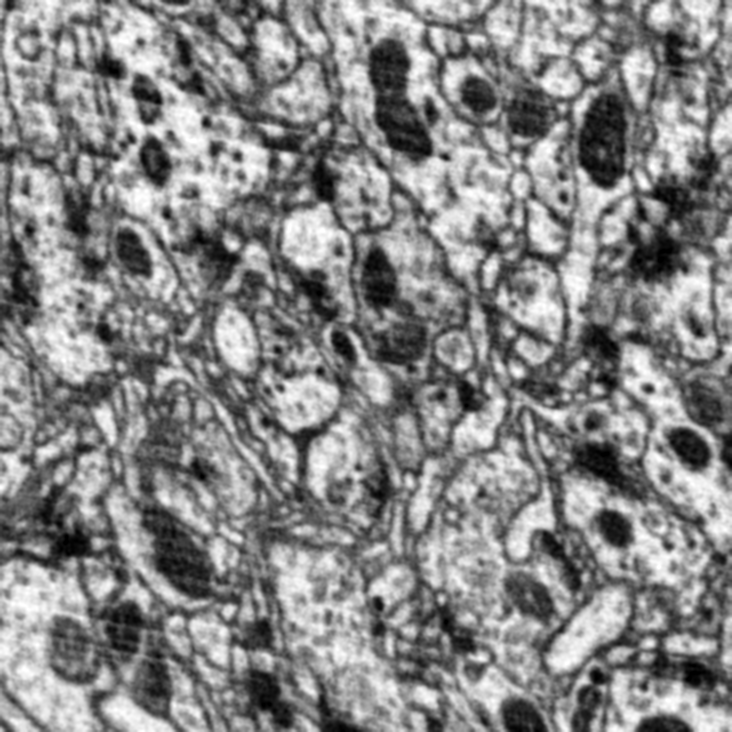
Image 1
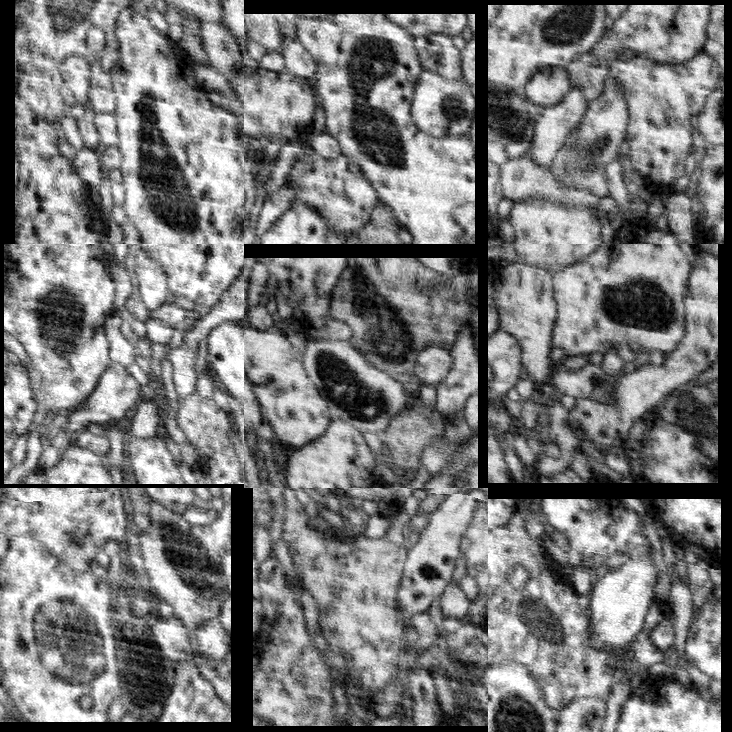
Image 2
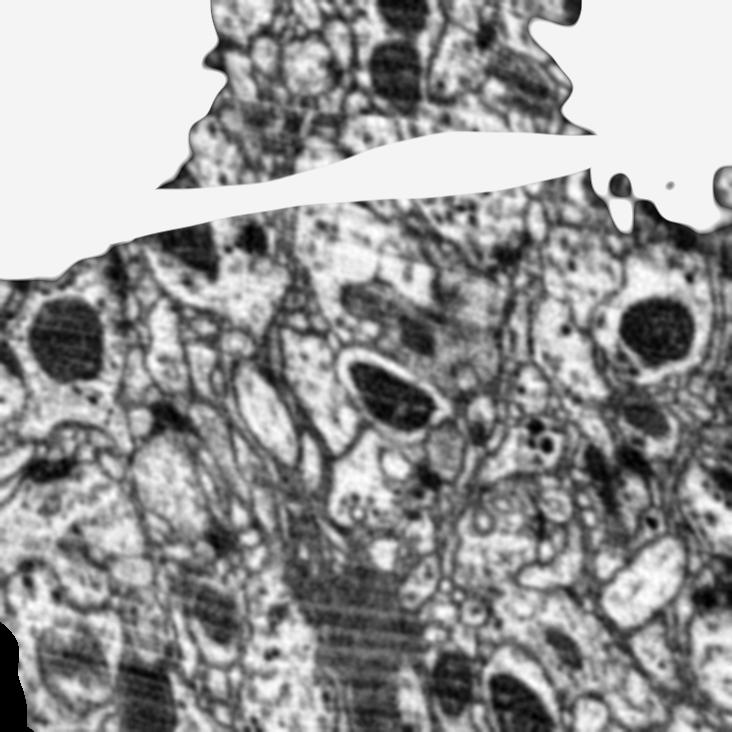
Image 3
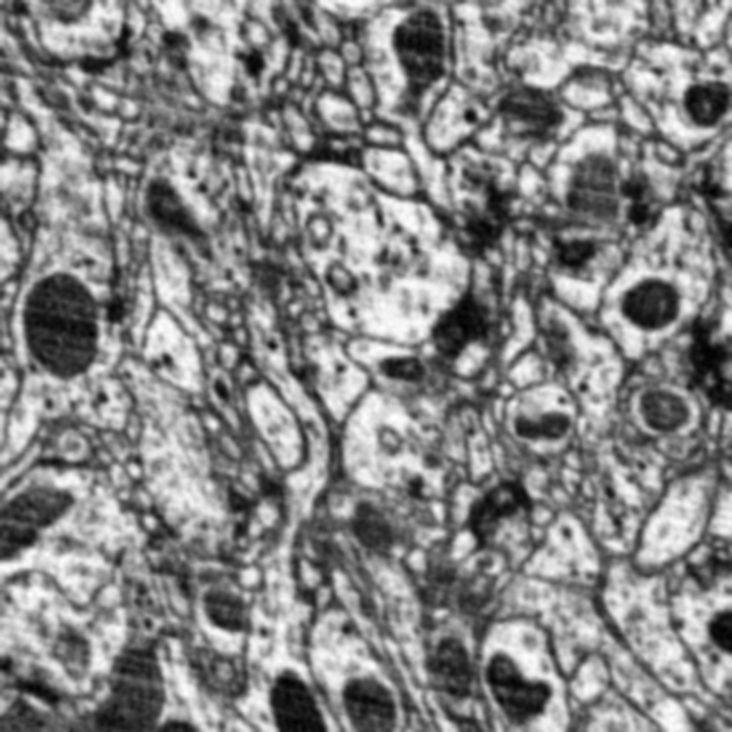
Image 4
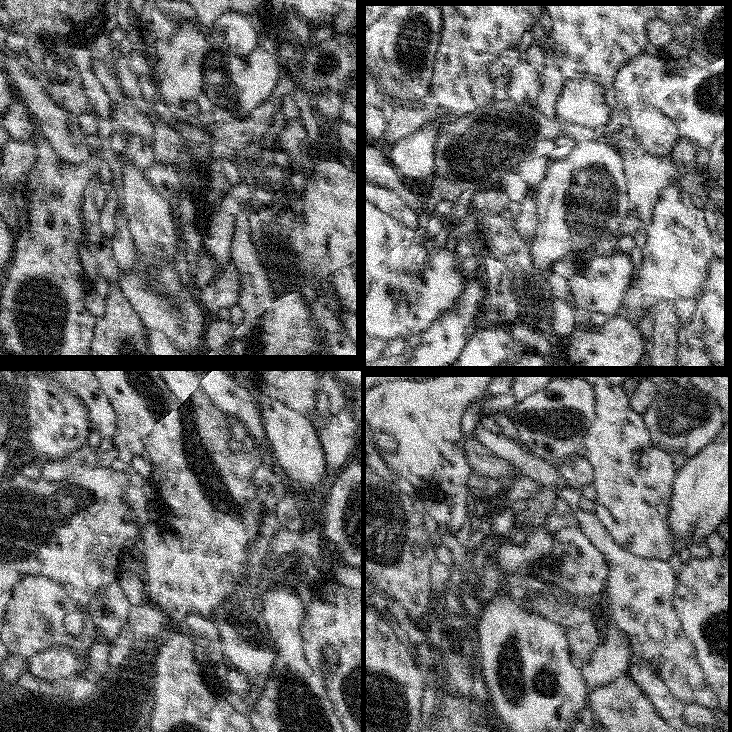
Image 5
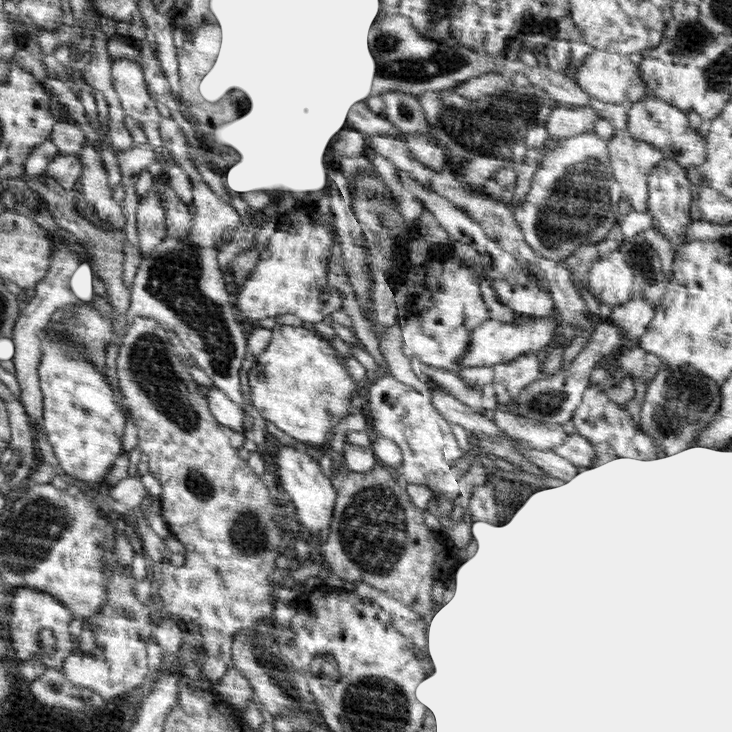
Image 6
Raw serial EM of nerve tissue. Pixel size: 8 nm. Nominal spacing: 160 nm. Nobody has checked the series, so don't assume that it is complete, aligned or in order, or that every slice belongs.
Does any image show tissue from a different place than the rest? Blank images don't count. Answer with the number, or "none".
none

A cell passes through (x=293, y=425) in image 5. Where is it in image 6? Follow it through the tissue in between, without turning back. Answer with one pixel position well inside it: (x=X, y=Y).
(x=312, y=493)

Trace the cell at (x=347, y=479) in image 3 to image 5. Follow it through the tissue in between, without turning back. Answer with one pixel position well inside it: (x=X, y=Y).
(x=424, y=415)

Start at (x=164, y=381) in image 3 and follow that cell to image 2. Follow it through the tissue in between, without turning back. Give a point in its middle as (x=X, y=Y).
(x=154, y=292)

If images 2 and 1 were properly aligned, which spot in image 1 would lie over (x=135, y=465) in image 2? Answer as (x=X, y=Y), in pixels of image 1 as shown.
(x=142, y=470)

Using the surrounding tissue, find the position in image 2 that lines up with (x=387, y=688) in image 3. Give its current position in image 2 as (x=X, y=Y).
(x=404, y=672)

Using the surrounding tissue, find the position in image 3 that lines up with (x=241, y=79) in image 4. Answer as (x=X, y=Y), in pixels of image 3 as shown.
(x=236, y=52)

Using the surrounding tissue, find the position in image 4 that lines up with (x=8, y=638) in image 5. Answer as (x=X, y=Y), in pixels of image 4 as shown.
(x=2, y=640)

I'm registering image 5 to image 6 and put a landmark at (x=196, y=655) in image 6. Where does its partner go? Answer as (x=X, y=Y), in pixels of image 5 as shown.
(x=196, y=640)

